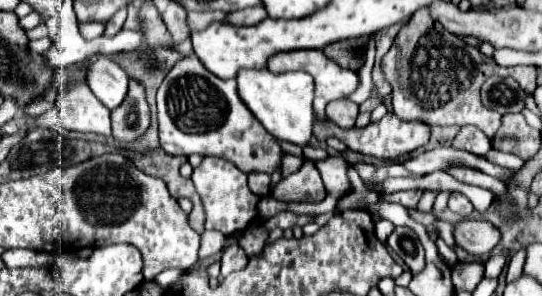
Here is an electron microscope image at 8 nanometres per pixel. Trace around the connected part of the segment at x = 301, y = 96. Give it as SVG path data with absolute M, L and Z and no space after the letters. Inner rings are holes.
M268 69L240 71L240 77L236 77L236 83L238 83L240 99L254 113L254 117L264 125L268 133L272 133L280 141L288 141L300 147L310 143L314 135L314 113L312 113L314 81L308 73L292 71L292 73L274 75Z

